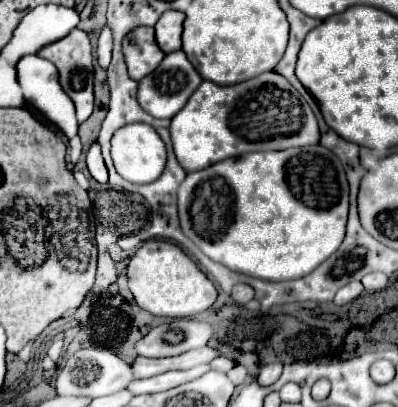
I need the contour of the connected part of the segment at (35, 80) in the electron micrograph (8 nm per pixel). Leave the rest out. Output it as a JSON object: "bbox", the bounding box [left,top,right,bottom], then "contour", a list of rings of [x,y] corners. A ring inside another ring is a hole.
{"bbox":[17,54,79,138],"contour":[[[35,54],[23,56],[17,64],[17,78],[19,78],[19,84],[23,88],[23,96],[25,96],[27,104],[31,104],[35,110],[39,110],[49,122],[59,126],[59,130],[63,130],[67,138],[73,138],[77,134],[77,128],[79,128],[79,122],[75,118],[75,104],[67,96],[67,92],[61,88],[55,64],[43,60],[41,56],[35,56]]]}

